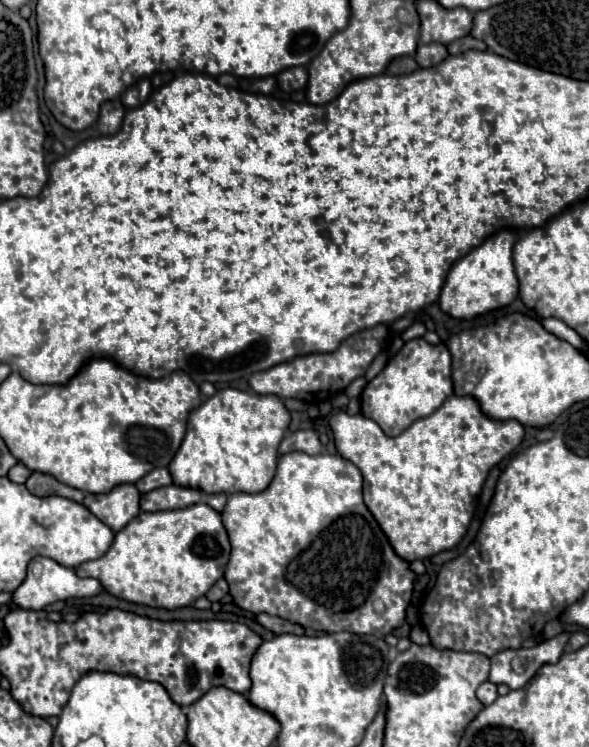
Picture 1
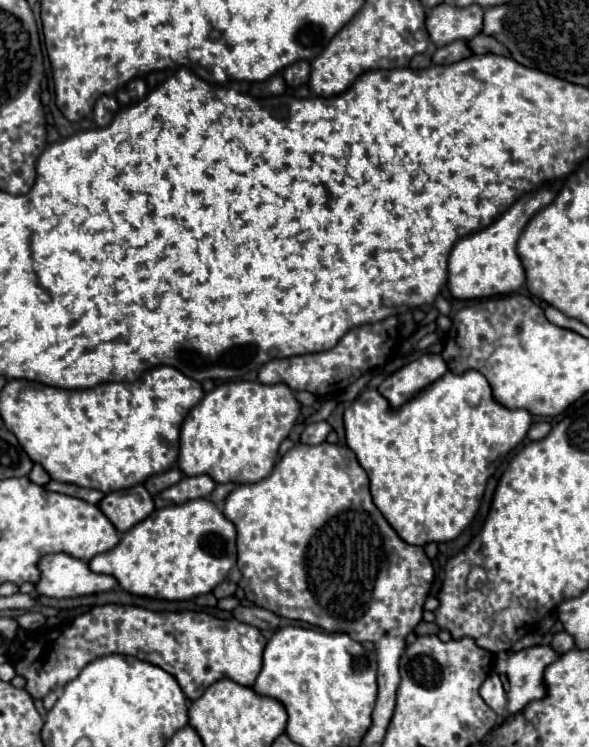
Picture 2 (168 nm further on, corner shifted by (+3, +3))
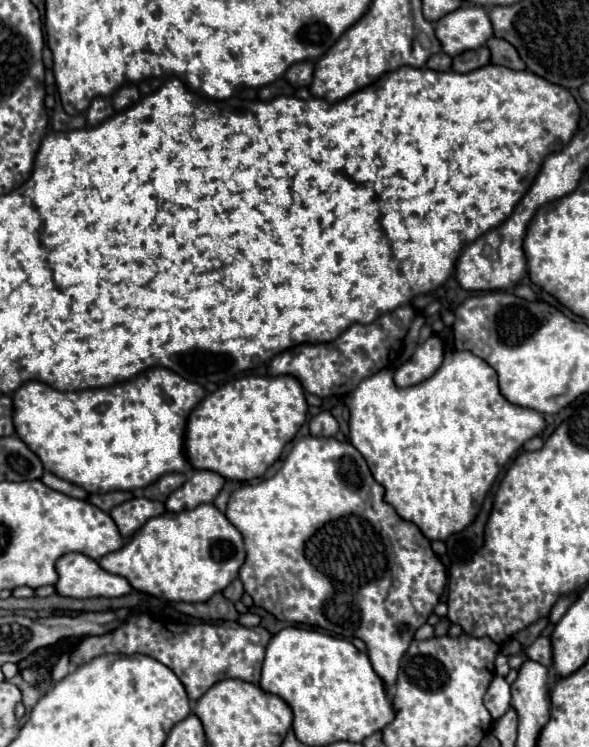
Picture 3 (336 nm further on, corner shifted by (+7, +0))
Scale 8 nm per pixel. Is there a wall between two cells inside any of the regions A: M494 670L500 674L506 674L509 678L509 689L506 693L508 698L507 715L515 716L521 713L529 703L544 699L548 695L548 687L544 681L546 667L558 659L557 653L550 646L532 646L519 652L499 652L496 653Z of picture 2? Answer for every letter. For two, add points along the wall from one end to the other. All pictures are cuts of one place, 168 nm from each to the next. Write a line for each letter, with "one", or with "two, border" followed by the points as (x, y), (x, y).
A: one

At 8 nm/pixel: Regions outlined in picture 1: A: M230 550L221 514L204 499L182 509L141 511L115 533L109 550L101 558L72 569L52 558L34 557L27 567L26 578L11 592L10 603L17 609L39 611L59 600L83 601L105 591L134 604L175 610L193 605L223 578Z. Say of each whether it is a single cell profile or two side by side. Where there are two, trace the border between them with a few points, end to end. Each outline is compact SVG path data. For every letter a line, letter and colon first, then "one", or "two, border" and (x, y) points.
A: two, border (75, 569), (74, 571), (82, 577), (93, 577), (103, 590)

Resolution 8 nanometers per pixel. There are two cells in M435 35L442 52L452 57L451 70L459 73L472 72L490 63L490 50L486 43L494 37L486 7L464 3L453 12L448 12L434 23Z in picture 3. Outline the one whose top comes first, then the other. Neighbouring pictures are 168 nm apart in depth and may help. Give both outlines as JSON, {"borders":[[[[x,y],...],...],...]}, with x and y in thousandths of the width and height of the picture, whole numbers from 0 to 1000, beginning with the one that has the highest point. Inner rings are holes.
{"borders":[[[[788,4],[737,31],[750,70],[764,76],[793,66],[815,64],[839,50],[825,9]]],[[[825,60],[815,64],[793,66],[767,76],[766,94],[779,98],[801,96],[832,84],[832,67]]]]}

